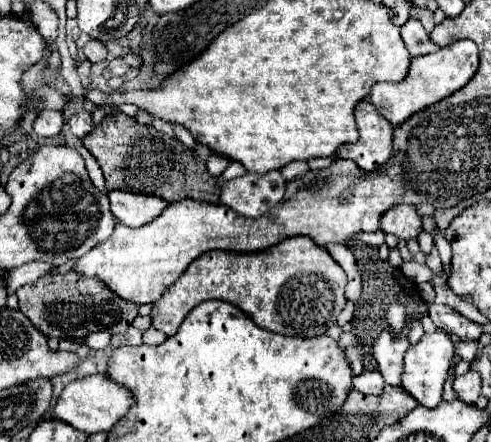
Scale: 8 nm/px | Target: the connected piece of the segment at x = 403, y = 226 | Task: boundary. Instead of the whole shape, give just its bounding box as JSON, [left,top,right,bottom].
[382,204,422,240]

